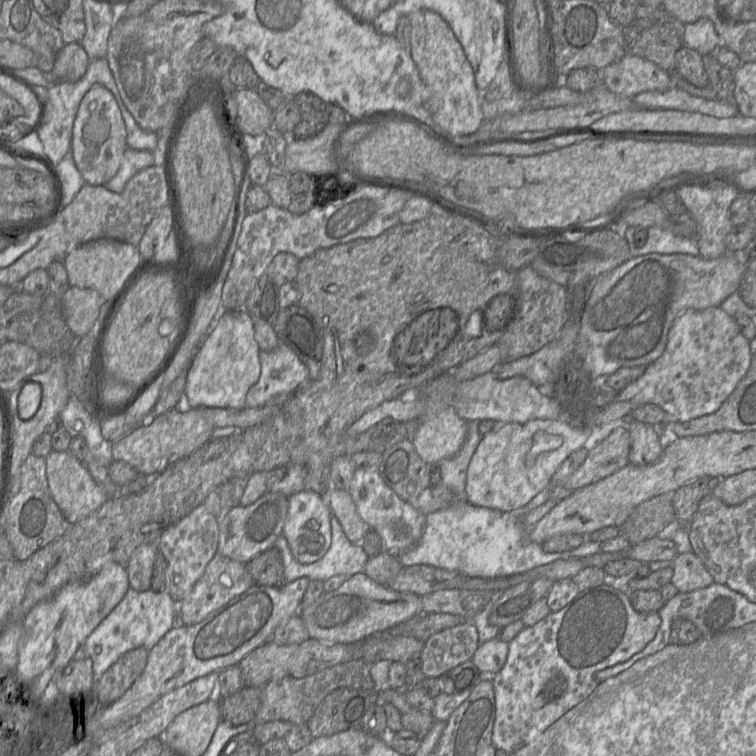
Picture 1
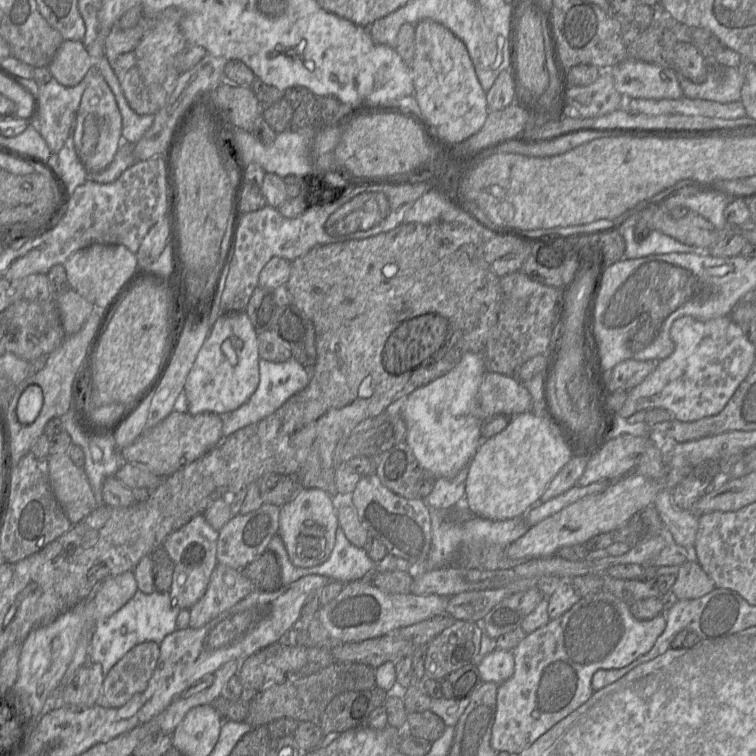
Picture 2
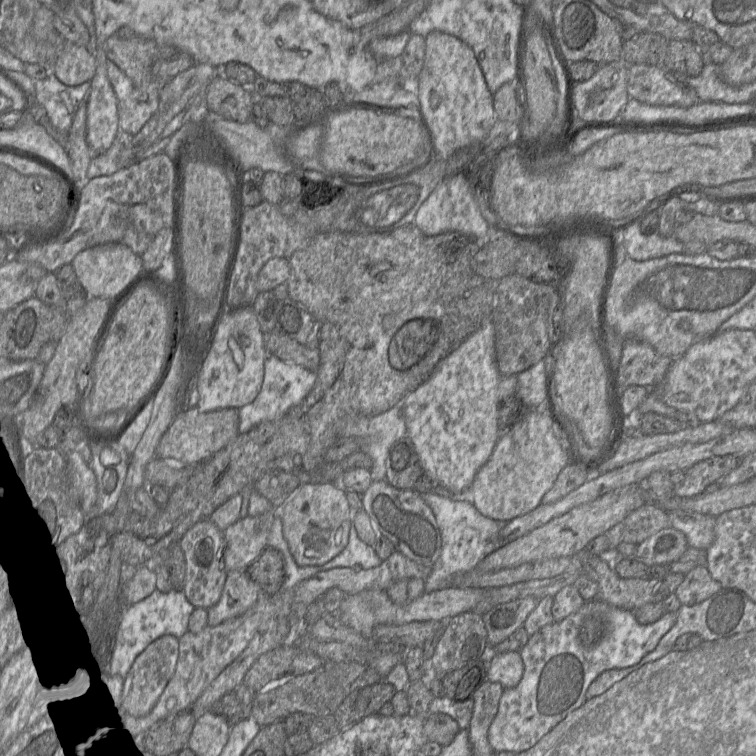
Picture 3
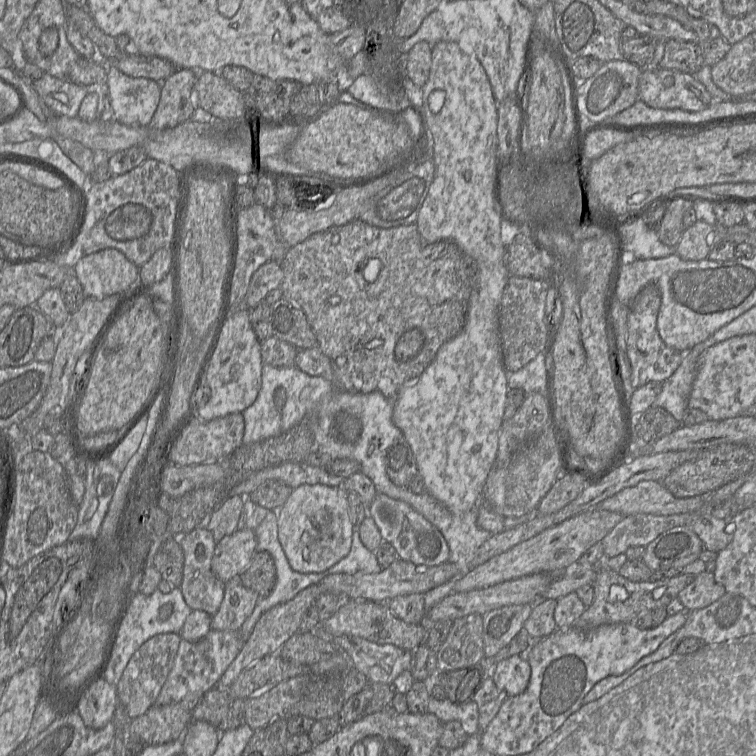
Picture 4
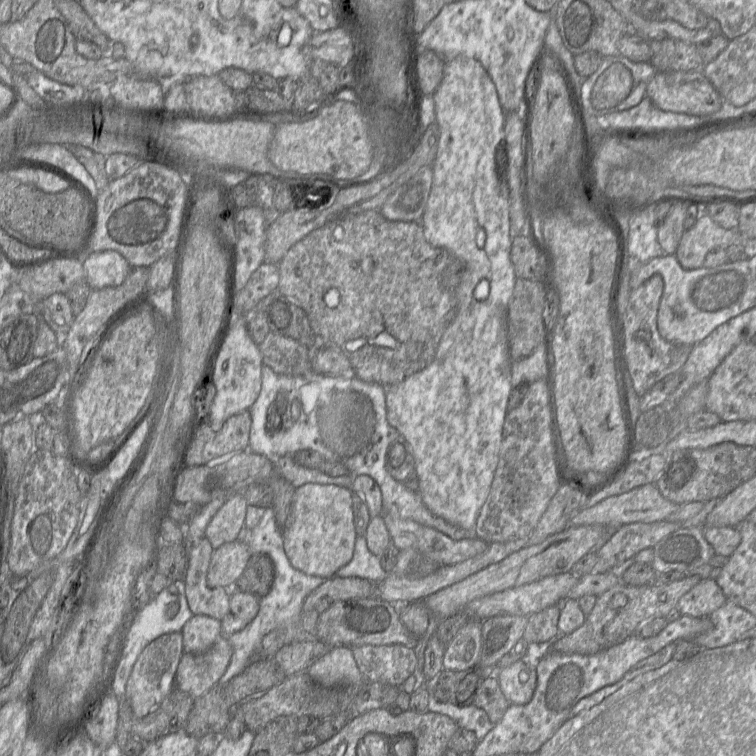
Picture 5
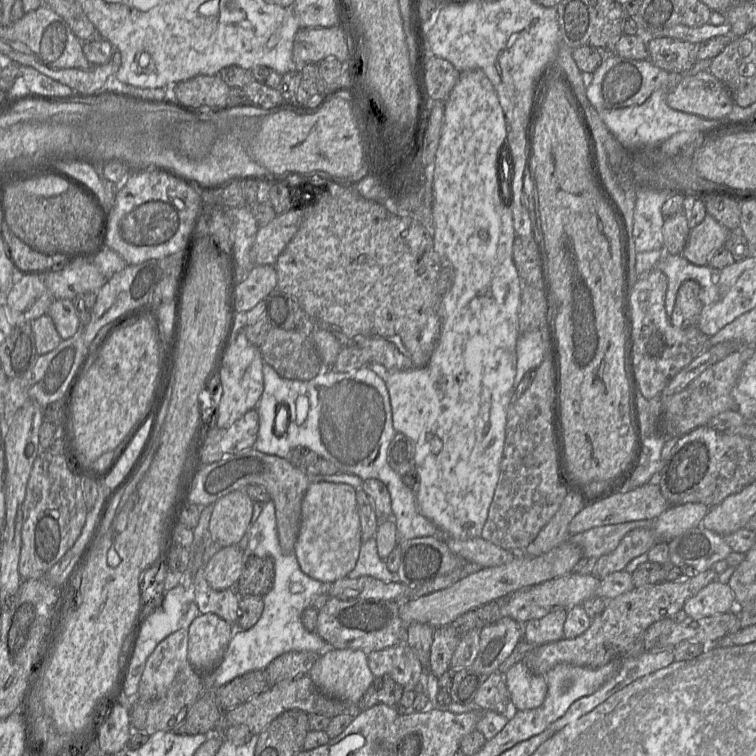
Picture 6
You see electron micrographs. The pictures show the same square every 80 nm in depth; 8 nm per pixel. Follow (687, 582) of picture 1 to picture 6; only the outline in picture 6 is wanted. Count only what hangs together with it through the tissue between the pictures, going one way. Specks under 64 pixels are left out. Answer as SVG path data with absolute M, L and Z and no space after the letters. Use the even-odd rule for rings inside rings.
M714 580L684 603L682 610L692 618L703 618L736 609L735 596L728 585Z

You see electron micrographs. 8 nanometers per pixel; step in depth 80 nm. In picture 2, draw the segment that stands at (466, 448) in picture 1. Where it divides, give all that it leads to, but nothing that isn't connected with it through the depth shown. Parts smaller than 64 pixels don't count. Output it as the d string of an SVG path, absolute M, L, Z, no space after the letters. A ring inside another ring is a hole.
M468 465L454 477L439 477L425 498L430 510L452 510L463 502Z

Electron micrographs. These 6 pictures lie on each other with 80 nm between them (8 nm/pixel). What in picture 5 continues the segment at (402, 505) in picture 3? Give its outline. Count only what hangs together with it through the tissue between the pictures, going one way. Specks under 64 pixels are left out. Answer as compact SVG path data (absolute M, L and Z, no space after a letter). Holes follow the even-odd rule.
M385 512L382 514L382 518L389 531L391 543L395 547L397 547L400 551L407 548L417 549L440 565L456 564L480 555L489 545L487 542L478 537L454 540L434 528L419 524L410 519L392 516Z

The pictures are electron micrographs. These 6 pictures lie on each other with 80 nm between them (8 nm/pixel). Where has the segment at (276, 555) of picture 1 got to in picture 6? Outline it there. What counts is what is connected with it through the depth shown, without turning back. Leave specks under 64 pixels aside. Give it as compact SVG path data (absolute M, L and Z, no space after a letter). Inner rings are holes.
M246 554L242 574L234 588L239 597L264 597L272 588L273 583L273 560Z

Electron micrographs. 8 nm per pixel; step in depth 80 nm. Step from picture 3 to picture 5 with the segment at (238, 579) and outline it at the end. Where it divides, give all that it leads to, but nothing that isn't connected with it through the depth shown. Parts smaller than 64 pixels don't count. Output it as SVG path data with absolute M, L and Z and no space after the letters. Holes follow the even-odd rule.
M234 588L229 590L229 612L221 620L222 634L227 637L245 628L255 618L260 608L260 598Z

